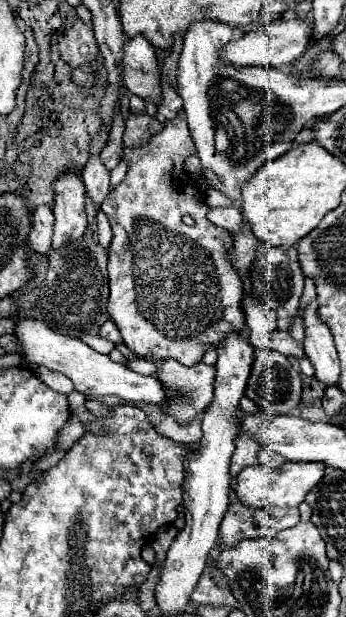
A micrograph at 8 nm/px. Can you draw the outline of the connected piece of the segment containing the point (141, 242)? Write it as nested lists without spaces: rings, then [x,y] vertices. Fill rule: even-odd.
[[[177,116],[173,122],[167,122],[163,124],[163,130],[159,134],[153,134],[149,138],[147,144],[139,146],[139,148],[123,148],[123,160],[129,164],[127,168],[127,174],[125,174],[125,180],[119,182],[115,188],[111,188],[111,192],[107,194],[107,200],[101,204],[101,210],[107,214],[109,218],[109,224],[113,228],[113,242],[109,246],[109,264],[107,264],[107,270],[109,270],[109,316],[111,320],[117,324],[121,336],[123,336],[123,342],[127,344],[129,350],[133,350],[137,356],[141,358],[147,358],[147,360],[167,360],[167,358],[175,358],[179,360],[181,364],[185,366],[191,366],[195,362],[201,362],[201,356],[205,354],[205,348],[207,346],[217,346],[225,336],[227,332],[231,330],[241,330],[245,326],[245,314],[243,314],[243,308],[241,308],[241,300],[243,300],[243,282],[241,282],[241,276],[239,272],[235,270],[235,266],[229,262],[229,252],[233,248],[233,238],[229,232],[223,232],[223,228],[211,224],[207,220],[207,210],[209,206],[205,204],[205,198],[203,198],[203,192],[199,188],[199,184],[183,170],[183,164],[189,156],[195,156],[197,150],[195,150],[195,142],[191,138],[191,130],[185,122],[183,116]],[[189,214],[195,218],[195,226],[187,226],[183,222],[183,216]]]

